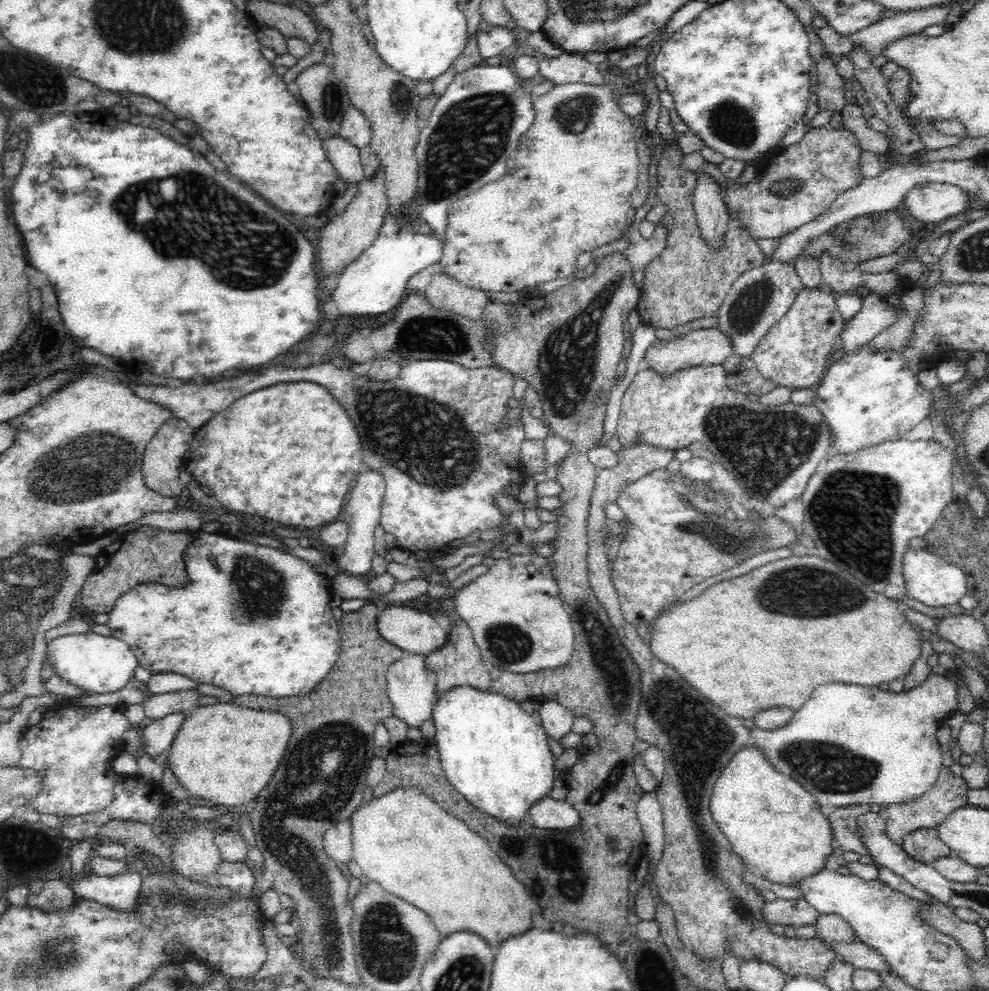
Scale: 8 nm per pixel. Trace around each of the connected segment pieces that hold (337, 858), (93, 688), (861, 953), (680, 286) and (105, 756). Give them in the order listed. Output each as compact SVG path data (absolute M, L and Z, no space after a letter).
M349 819L328 829L322 840L325 854L334 862L348 866L353 860L351 836Z
M85 633L59 636L46 644L44 664L52 668L52 675L80 688L80 691L91 694L116 692L128 685L139 666L139 661L127 642L112 636Z
M854 942L852 945L832 945L830 947L839 959L851 964L854 969L870 969L880 974L886 972L886 974L897 975L892 973L880 953L864 943Z
M677 139L662 143L663 152L657 166L658 175L653 179L658 183L658 202L668 206L668 214L661 220L661 224L669 230L667 245L649 262L643 282L644 292L639 295L639 301L634 308L639 313L641 322L655 329L666 330L672 330L702 316L714 316L733 282L747 270L762 266L765 256L744 228L733 223L726 226L724 245L711 248L703 240L693 207L697 174L682 170L680 162L683 156L676 144Z
M68 701L48 707L42 720L36 725L29 725L18 740L20 760L14 766L8 766L40 773L40 790L26 802L25 808L30 808L40 815L58 815L61 819L105 809L114 798L113 788L117 781L113 776L111 764L118 754L124 751L122 733L131 726L122 709L114 705L78 708Z

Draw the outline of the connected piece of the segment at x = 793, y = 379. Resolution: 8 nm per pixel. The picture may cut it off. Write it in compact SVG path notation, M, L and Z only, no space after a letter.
M802 286L800 288L800 292L792 302L792 306L788 308L788 312L771 327L771 330L768 330L767 334L764 334L763 338L760 338L750 356L764 379L791 390L808 389L820 382L827 372L827 365L830 362L826 360L826 356L832 351L833 346L839 345L839 334L845 321L838 311L837 299L838 296L824 286L816 286L816 288Z

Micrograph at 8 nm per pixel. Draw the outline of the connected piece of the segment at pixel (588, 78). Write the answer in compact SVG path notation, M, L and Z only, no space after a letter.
M562 50L560 56L543 56L539 73L554 85L566 83L605 84L596 64L586 61L579 53Z

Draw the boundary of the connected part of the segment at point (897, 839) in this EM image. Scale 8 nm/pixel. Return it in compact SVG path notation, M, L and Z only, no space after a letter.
M941 768L937 781L928 792L917 796L910 803L891 805L881 805L879 815L885 822L885 833L890 837L892 843L902 847L905 834L918 828L935 828L957 808L967 804L967 792L969 788L963 777L954 777L950 769Z

